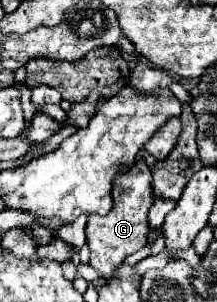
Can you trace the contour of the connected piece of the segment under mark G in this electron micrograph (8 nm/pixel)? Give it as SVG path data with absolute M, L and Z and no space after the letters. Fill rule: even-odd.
M137 161L127 173L117 175L113 183L113 209L107 215L89 215L87 219L87 245L91 249L91 267L105 279L123 263L125 257L139 251L147 243L149 223L147 211L151 207L151 169L145 161Z

